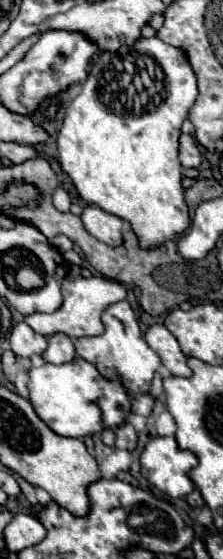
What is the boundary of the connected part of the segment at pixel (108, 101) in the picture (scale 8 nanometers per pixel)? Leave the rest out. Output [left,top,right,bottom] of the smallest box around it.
[58,37,196,247]

